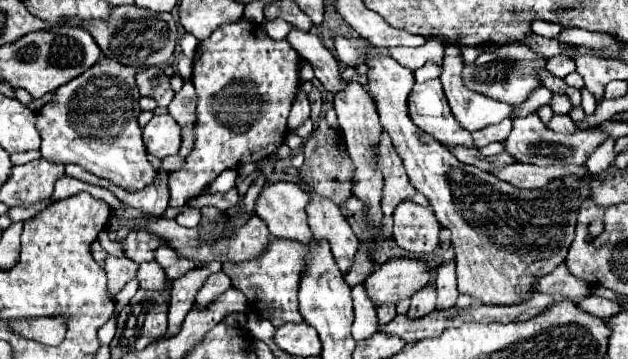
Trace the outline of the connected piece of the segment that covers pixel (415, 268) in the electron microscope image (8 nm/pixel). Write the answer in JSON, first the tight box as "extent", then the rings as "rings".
{"extent":[364,258,430,304],"rings":[[[392,258],[364,280],[364,288],[374,304],[398,304],[428,282],[430,272],[426,262],[414,258]]]}

